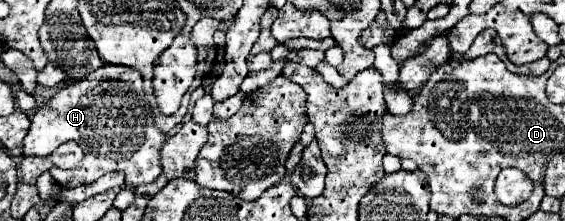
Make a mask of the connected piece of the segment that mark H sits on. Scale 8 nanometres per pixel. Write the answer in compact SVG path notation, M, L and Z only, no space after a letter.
M106 64L100 70L88 74L88 78L76 80L70 86L60 88L52 100L38 108L30 118L32 126L24 138L22 156L40 156L46 158L58 144L76 140L86 152L86 168L78 166L75 170L63 170L52 167L50 173L60 186L80 186L90 184L104 176L106 172L124 172L128 176L128 186L138 188L154 182L160 168L160 148L170 136L176 134L183 124L191 120L195 102L205 95L201 86L190 97L190 106L183 121L168 134L162 134L154 128L154 116L148 110L148 102L142 92L142 76L126 66Z

